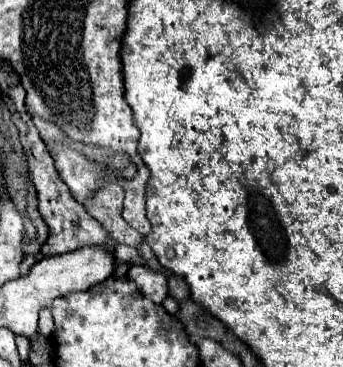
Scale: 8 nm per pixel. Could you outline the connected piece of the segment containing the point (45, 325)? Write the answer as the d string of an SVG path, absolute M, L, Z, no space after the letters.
M46 309L46 311L40 315L40 323L38 323L38 327L40 327L40 333L42 333L44 337L48 337L48 335L54 333L56 325L54 325L54 319L52 319L50 309Z

